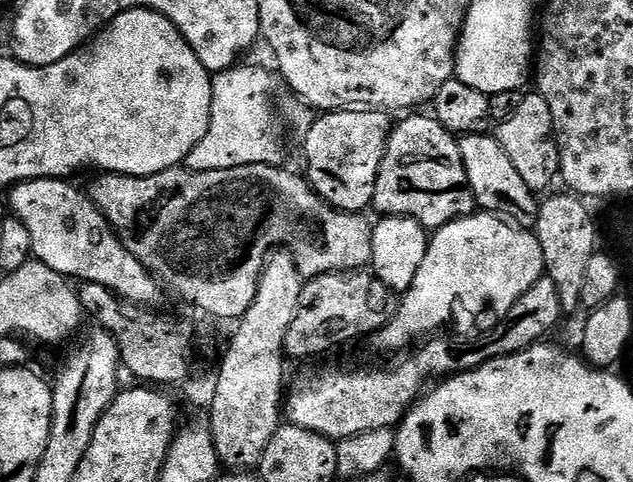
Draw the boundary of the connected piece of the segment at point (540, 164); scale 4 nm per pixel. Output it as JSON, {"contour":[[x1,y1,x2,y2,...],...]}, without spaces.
{"contour":[[535,92,524,94,522,104,514,108,514,112,505,122,495,127,494,136,506,148,506,156,518,168,522,180,533,192,547,191,552,181,557,181,560,173,560,153,554,136,554,116,550,116,550,104,542,100,542,96]]}

